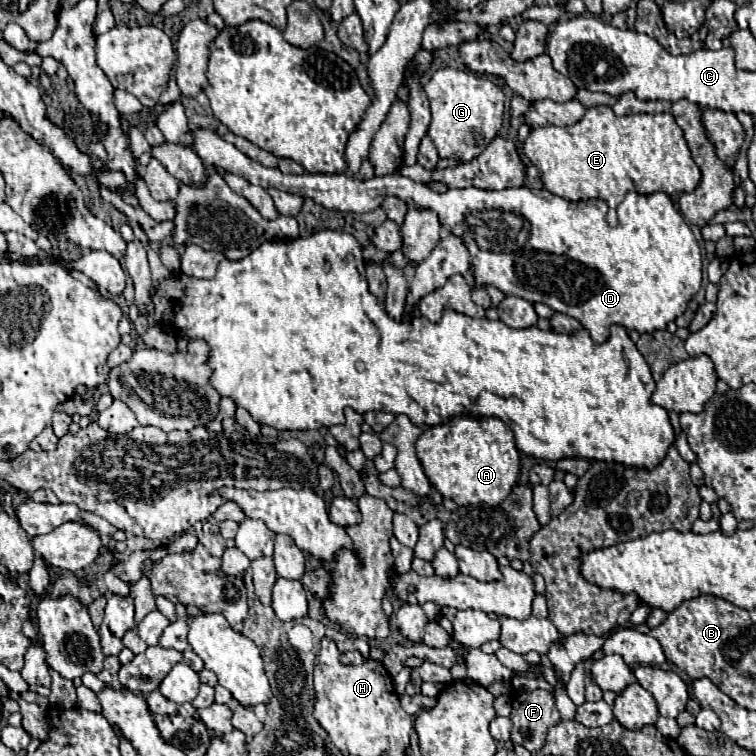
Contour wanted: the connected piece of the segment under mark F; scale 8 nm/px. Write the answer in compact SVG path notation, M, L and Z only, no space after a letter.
M517 690L511 700L511 742L527 748L531 754L539 752L547 742L547 730L561 722L555 706L555 696L547 690Z

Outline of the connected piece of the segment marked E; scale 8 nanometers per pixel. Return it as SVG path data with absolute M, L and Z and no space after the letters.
M593 106L573 126L533 128L523 148L527 158L543 172L543 184L549 192L565 200L601 198L607 202L611 214L621 204L627 192L637 192L637 194L665 192L671 200L679 200L681 194L693 192L701 182L701 172L691 158L691 150L687 146L683 130L677 126L671 114L615 116L615 112L609 106Z

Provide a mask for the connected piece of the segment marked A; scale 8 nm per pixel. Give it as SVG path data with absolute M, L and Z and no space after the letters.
M455 416L447 424L427 428L415 442L417 458L435 490L443 498L451 498L459 506L473 506L473 504L489 504L497 506L509 496L511 488L519 476L519 450L515 448L515 438L511 428L501 422L499 418L475 418L475 416Z

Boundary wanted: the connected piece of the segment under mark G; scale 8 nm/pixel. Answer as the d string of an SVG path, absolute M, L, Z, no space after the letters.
M441 68L431 76L423 90L431 102L433 114L427 134L435 142L441 158L469 162L485 150L493 136L497 136L503 120L505 94L487 78L455 68Z

